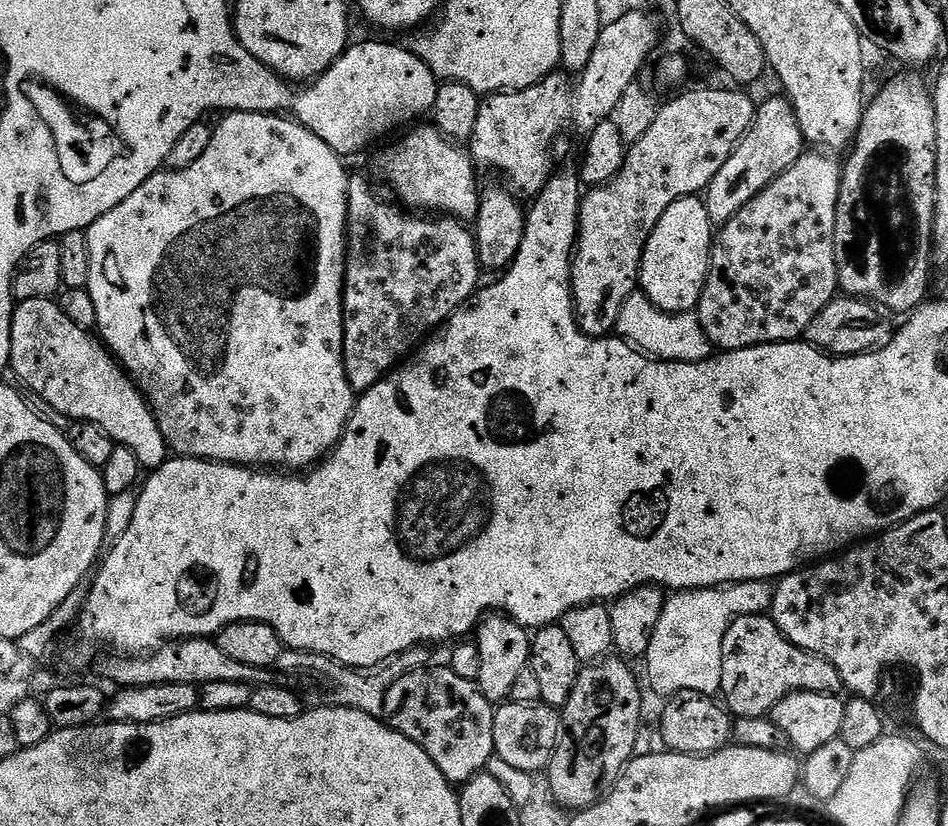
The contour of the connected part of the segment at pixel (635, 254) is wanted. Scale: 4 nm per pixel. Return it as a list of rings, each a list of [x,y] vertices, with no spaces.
[[[696,88],[693,92],[684,92],[681,96],[674,97],[669,104],[661,103],[654,122],[650,125],[650,130],[646,130],[646,134],[642,134],[642,138],[638,138],[638,142],[634,142],[627,149],[624,165],[620,173],[609,184],[598,184],[589,187],[583,193],[580,202],[580,233],[576,236],[576,247],[572,253],[572,305],[576,307],[576,322],[580,330],[586,335],[606,336],[615,329],[618,322],[618,314],[622,310],[626,298],[630,298],[632,293],[637,291],[640,282],[640,263],[642,262],[644,247],[650,238],[650,234],[654,234],[654,226],[658,226],[658,218],[662,218],[662,214],[666,214],[666,210],[674,202],[678,202],[687,196],[703,193],[714,178],[714,174],[718,174],[718,170],[722,170],[726,158],[730,158],[730,154],[736,149],[737,144],[748,133],[752,119],[756,116],[757,101],[755,99],[752,101],[744,93],[747,91],[728,88]]]

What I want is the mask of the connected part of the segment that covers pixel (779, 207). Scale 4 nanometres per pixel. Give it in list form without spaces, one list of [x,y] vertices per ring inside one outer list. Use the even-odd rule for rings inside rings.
[[[805,150],[798,158],[798,162],[794,162],[794,166],[790,166],[790,170],[786,170],[778,178],[774,178],[774,182],[770,182],[770,186],[766,186],[766,190],[762,190],[762,194],[758,194],[758,198],[746,202],[746,206],[742,206],[742,210],[738,210],[738,214],[734,214],[734,218],[719,225],[718,231],[712,237],[708,277],[706,286],[702,290],[698,309],[700,325],[713,349],[720,352],[733,352],[763,344],[790,344],[799,341],[807,333],[810,322],[814,322],[814,318],[818,318],[818,314],[822,314],[822,310],[831,300],[837,299],[840,283],[838,282],[838,262],[834,254],[834,226],[836,225],[836,207],[840,197],[842,164],[832,156],[835,155],[824,150]]]

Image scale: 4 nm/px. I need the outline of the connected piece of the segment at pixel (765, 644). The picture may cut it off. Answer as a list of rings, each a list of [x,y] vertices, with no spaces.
[[[768,614],[736,617],[726,630],[726,638],[722,638],[722,654],[719,695],[736,718],[768,716],[775,704],[791,692],[812,691],[839,697],[845,691],[838,670],[826,658],[794,646]]]

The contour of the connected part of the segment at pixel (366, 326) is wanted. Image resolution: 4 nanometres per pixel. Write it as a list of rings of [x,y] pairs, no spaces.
[[[353,175],[348,181],[348,253],[344,263],[344,369],[352,391],[356,394],[370,390],[383,380],[425,337],[441,327],[458,309],[463,308],[473,292],[477,291],[482,275],[480,259],[476,253],[476,237],[467,223],[457,220],[455,216],[440,214],[429,218],[424,214],[413,214],[395,203],[387,204],[372,189],[373,181],[369,180]]]

